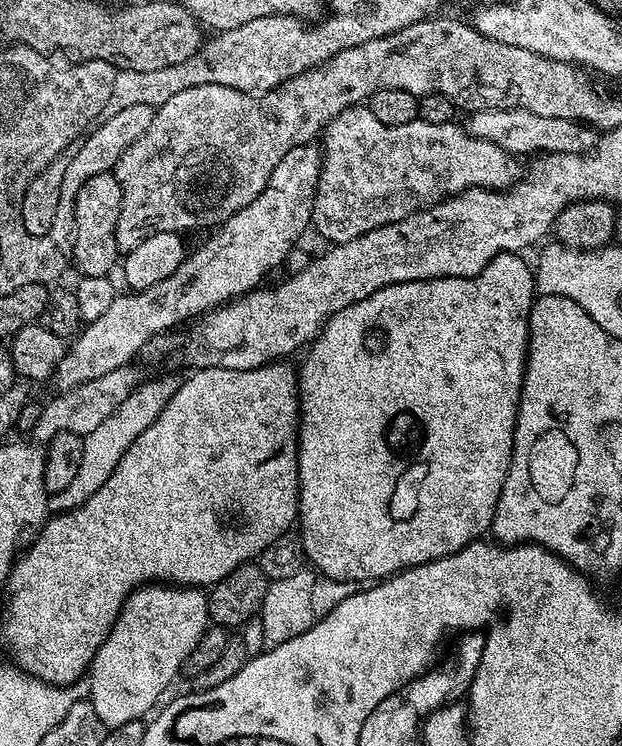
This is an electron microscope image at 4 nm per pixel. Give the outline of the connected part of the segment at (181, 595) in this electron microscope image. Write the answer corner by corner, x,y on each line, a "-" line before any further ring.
157,582
145,584
144,587
131,592
106,642
102,642
98,654
94,654
92,666
86,673
89,692
87,695
105,729
117,728
126,722
144,720
161,703
160,695
171,686
172,679
181,675
186,654
190,654
190,650
198,646
198,638
202,638
209,626
208,598
201,589

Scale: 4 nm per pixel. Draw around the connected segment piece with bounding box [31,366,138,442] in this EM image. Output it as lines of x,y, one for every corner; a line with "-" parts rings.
129,366
110,370
110,374
102,374
102,378
94,378
94,382
86,382
69,392
61,392
53,395
53,400
41,410
36,416
36,425
32,428
31,439
36,442
47,442
53,440
63,432
73,432
79,436
89,436
97,426
102,426
126,398
136,391
138,377
135,367

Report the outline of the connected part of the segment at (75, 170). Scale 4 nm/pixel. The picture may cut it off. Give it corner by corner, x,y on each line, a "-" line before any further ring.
126,106
108,114
104,121
85,138
80,144
80,149
76,153
68,156
66,166
66,176
62,181
62,192
58,203
58,216
60,218
71,218
74,214
74,202
78,198
78,190
82,190
82,182
87,182
89,178
94,178
94,174
111,172
115,169
118,158
128,147
150,126
154,110
150,106

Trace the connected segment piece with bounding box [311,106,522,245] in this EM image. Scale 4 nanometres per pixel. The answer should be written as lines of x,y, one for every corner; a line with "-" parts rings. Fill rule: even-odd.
366,106
342,110
342,114
322,129
324,144
311,227
317,228
329,245
341,244
362,238
362,234
370,234
370,230
398,222
468,188
503,190
512,187
522,175
521,161
513,153
494,146
494,142
472,136
467,127
458,125
456,122
427,124
417,118
406,122
406,126
386,126
386,122
378,122

